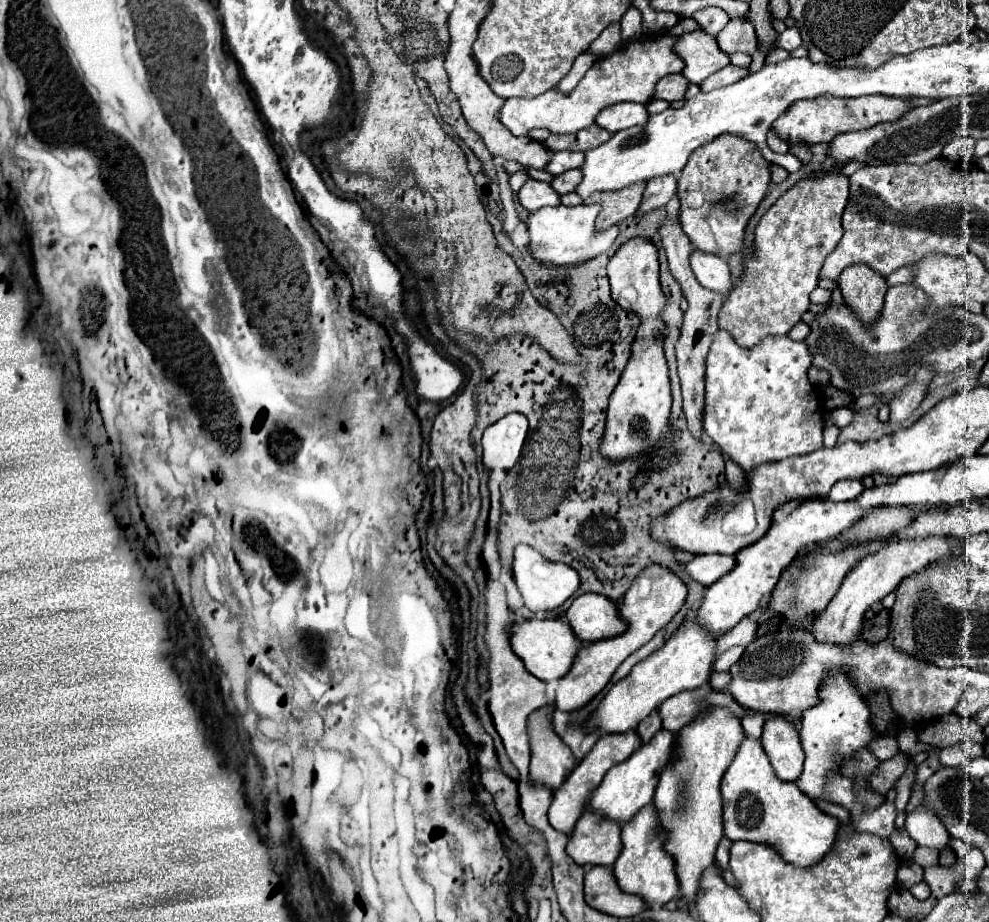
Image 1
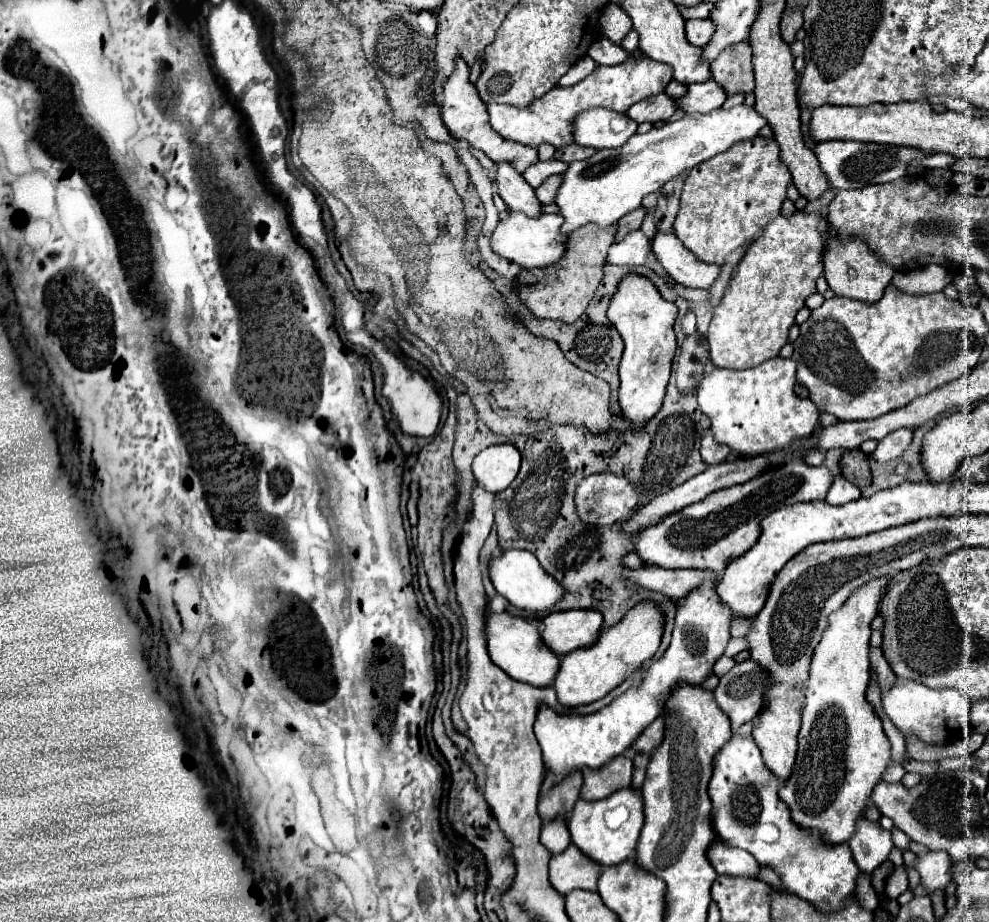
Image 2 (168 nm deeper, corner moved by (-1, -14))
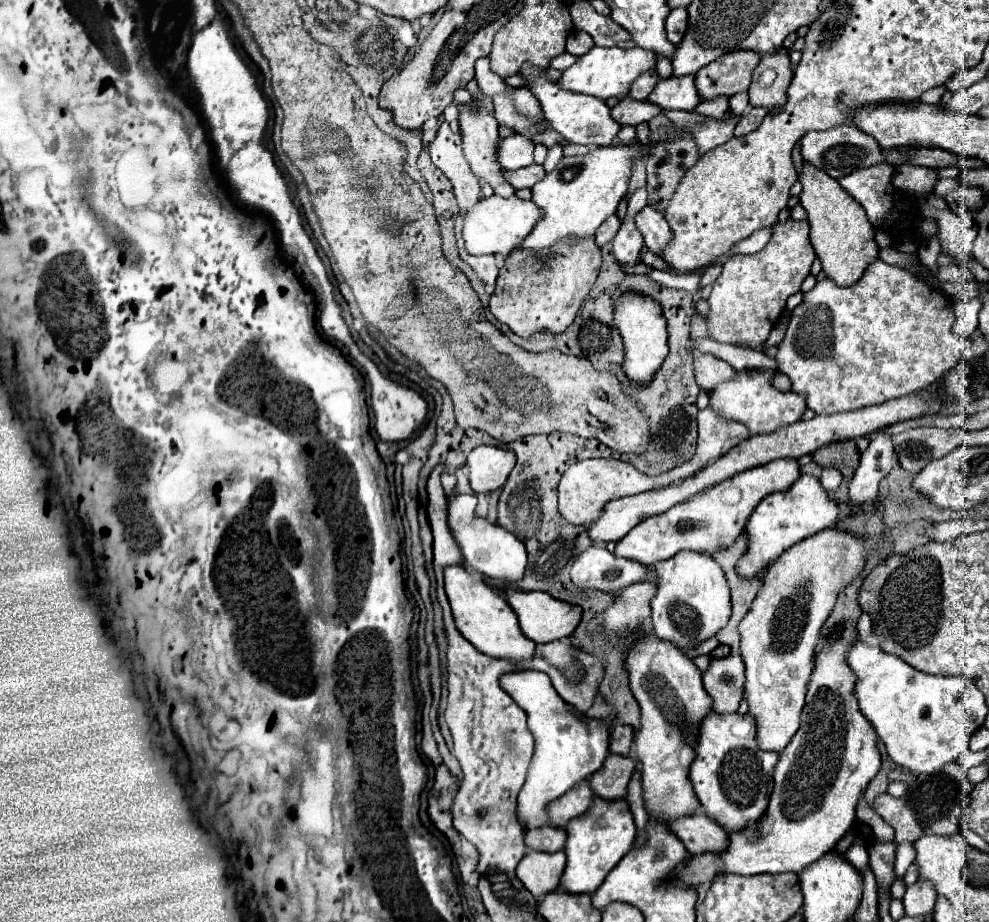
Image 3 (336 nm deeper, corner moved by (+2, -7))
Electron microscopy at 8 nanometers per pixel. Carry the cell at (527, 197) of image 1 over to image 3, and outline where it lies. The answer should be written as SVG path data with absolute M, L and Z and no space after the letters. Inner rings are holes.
M473 98L473 102L469 106L459 106L459 124L461 124L461 136L463 136L463 152L465 158L473 170L473 174L481 180L487 182L495 194L503 196L503 198L511 198L515 196L515 188L511 188L511 184L507 184L507 180L503 180L503 168L499 168L499 160L495 160L495 144L501 140L499 132L497 132L497 120L493 118L493 114L487 114L481 104L477 102L477 98Z

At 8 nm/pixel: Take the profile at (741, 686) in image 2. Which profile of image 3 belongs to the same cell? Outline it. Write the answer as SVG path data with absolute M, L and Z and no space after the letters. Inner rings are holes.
M741 656L715 658L707 672L703 672L703 686L713 698L713 712L735 714L745 692L745 666Z

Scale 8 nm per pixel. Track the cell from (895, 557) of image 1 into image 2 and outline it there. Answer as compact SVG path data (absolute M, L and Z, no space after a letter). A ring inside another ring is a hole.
M874 579L850 595L850 599L830 615L830 625L814 649L810 679L806 683L806 703L798 733L798 755L794 769L778 795L788 805L792 823L806 831L818 831L828 845L846 843L872 789L890 765L890 741L882 731L882 721L866 701L870 679L870 621L876 617L878 595L886 579Z

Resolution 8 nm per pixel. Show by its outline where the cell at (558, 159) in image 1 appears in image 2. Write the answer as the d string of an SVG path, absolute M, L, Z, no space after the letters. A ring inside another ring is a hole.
M548 159L548 161L536 161L534 165L530 165L522 177L532 185L532 187L538 187L538 183L542 183L542 179L554 175L554 173L562 173L566 171L566 163L558 161L558 159Z

